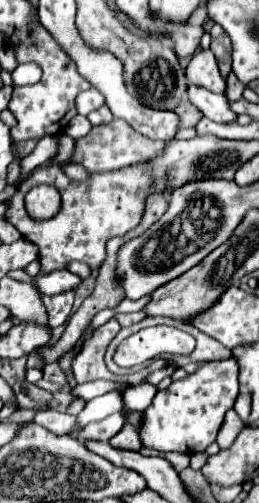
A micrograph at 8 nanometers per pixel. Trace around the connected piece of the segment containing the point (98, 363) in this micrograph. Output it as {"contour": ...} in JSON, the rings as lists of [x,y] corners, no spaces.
{"contour":[[[117,319],[107,321],[101,325],[93,335],[83,343],[81,353],[77,361],[73,361],[73,375],[77,383],[95,381],[95,379],[109,379],[109,381],[127,381],[127,377],[113,375],[105,365],[105,353],[113,337],[121,331],[121,325]]]}

